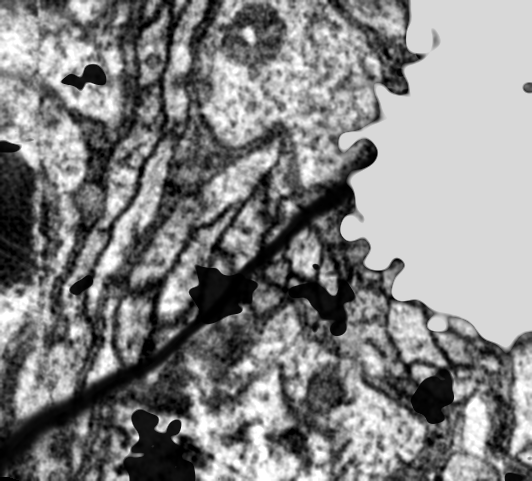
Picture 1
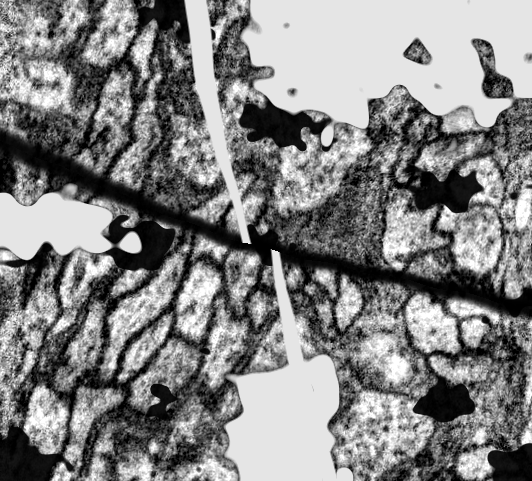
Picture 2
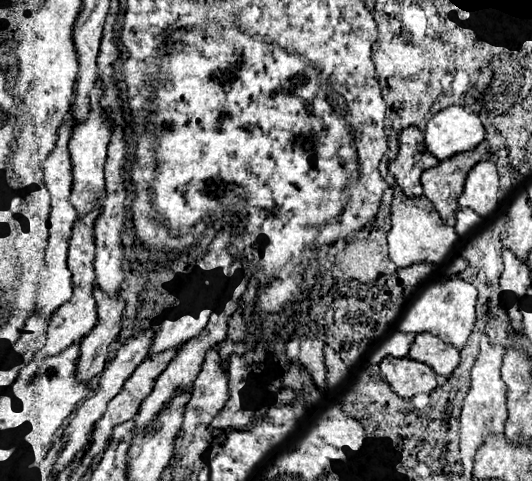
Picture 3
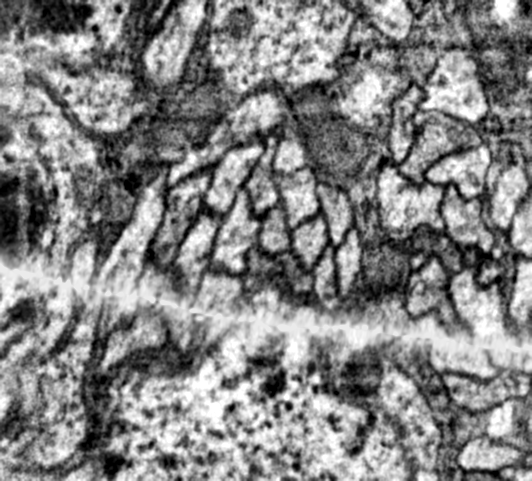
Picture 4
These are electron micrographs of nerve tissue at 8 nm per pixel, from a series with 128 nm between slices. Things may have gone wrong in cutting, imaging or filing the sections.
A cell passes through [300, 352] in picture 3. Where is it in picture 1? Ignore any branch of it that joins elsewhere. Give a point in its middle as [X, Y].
[304, 250]

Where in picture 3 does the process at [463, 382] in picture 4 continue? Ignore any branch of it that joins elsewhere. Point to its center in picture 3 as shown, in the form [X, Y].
[406, 377]

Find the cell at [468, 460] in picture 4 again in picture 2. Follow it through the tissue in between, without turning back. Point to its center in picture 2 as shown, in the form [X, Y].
[473, 466]

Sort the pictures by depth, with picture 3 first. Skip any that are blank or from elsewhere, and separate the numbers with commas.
3, 2, 1, 4

